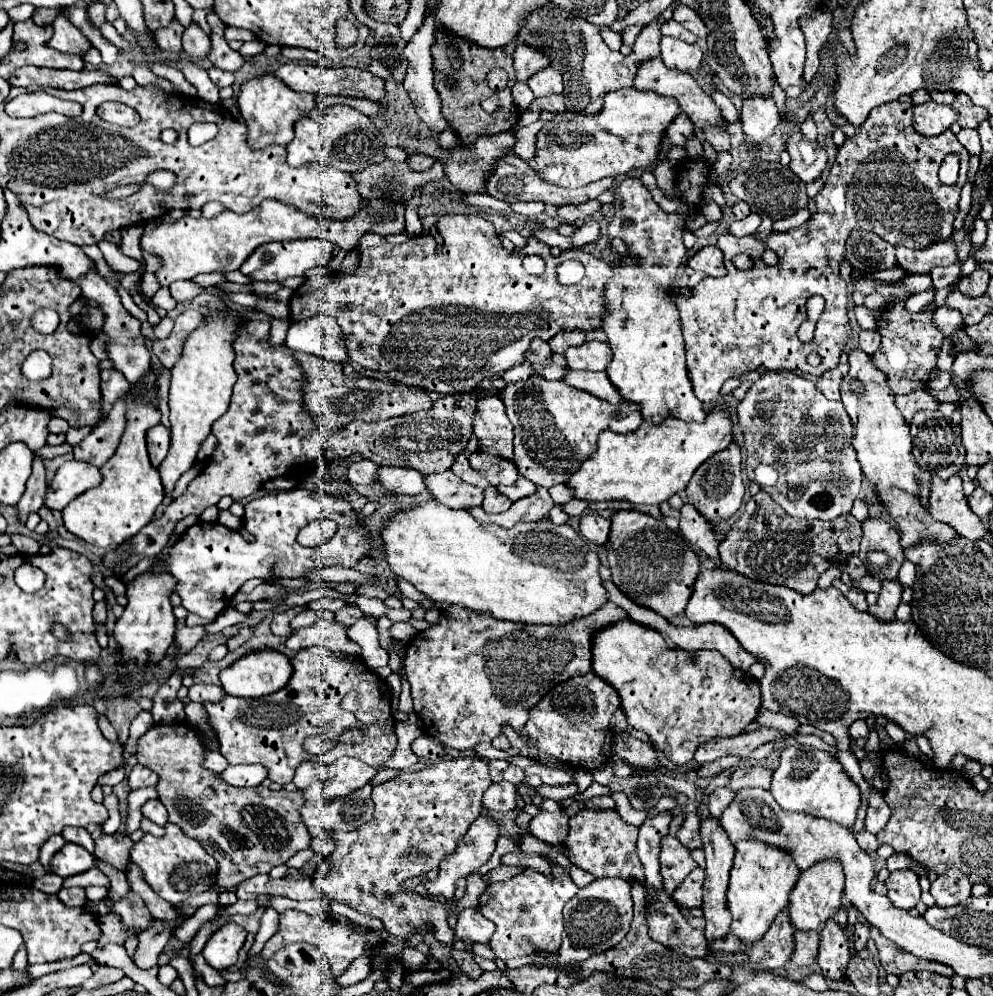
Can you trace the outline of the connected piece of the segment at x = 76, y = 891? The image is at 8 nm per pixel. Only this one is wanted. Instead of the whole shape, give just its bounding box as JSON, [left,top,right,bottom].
[58,887,86,907]

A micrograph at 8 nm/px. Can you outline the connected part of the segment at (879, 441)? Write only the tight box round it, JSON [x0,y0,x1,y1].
[842,349,932,499]

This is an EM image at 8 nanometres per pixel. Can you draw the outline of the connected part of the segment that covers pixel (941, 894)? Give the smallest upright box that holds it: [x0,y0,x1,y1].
[930,871,972,907]

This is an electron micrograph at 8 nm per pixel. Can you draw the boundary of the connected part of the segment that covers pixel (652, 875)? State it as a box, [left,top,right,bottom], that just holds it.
[638,811,672,895]

